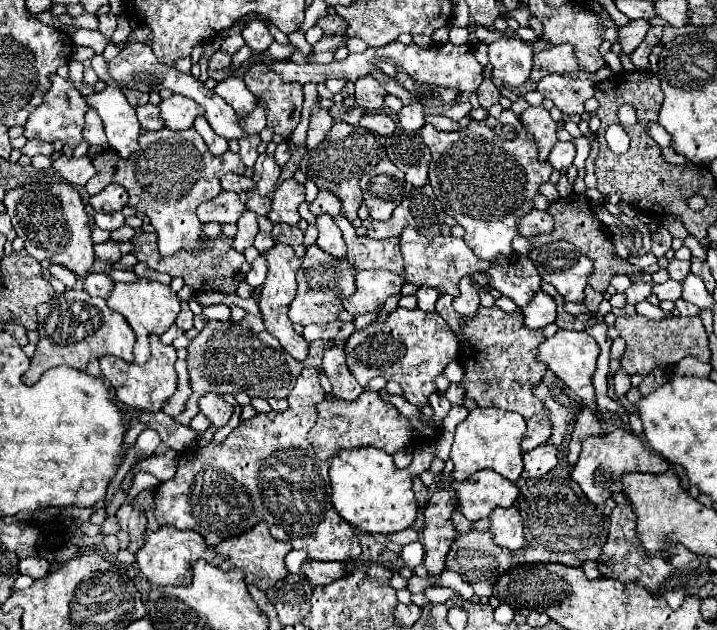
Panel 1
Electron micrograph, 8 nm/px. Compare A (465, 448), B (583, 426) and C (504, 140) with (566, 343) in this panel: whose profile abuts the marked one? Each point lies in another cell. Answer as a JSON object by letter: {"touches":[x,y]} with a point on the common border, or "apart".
{"A":"apart","B":{"touches":[592,410]},"C":"apart"}

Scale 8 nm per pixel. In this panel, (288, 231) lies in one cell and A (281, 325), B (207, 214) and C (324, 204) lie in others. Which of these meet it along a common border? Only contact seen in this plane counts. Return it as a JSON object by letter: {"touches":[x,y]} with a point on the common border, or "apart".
{"A":{"touches":[290,246]},"B":"apart","C":"apart"}

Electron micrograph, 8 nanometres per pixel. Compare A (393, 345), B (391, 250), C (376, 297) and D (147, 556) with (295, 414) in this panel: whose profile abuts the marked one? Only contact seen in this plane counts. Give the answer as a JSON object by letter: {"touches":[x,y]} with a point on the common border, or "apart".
{"A":"apart","B":"apart","C":"apart","D":{"touches":[191,530]}}

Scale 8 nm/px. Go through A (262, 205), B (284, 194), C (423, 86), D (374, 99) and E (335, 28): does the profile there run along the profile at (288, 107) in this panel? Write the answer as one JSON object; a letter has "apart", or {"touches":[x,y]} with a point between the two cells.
{"A":"apart","B":"apart","C":{"touches":[281,77]},"D":"apart","E":"apart"}

